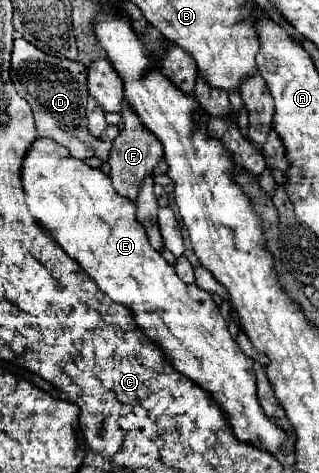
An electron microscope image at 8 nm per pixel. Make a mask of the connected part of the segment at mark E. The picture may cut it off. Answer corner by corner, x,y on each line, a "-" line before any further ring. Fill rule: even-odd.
40,138
32,142
28,152
24,154
20,176
28,210
54,236
54,240
64,248
64,252
68,252
84,268
84,272
98,284
98,288
104,294
132,310
138,326
150,338
154,338
160,344
160,348
166,350
166,358
178,372
182,372
198,386
214,394
218,404
226,410
230,424
234,426
236,438
240,438
242,442
260,444
262,450
276,454
280,444
286,440
286,434
264,414
258,402
256,374
252,368
254,360
248,358
238,348
238,342
230,336
228,324
222,318
212,296
194,284
184,284
178,278
174,266
170,266
160,252
152,250
146,238
146,230
136,218
136,204
126,196
120,196
114,190
112,180
100,168
90,168
84,160
72,158
66,146
60,146
50,138

